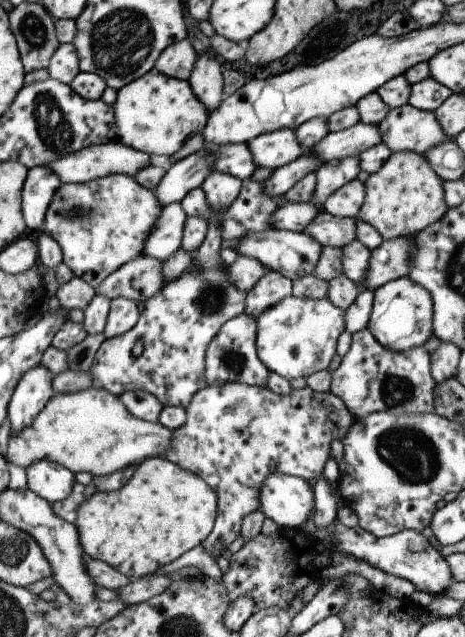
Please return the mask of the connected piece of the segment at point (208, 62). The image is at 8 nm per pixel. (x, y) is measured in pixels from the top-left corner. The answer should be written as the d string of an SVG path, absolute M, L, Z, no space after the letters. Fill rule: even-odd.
M206 52L197 55L190 75L187 77L192 93L210 113L222 101L222 66Z

